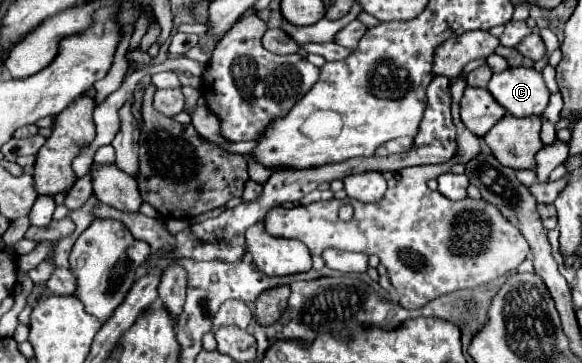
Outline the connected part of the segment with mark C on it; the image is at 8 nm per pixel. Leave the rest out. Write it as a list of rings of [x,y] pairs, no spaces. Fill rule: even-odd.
[[[509,67],[493,73],[487,89],[493,99],[515,117],[541,115],[551,95],[541,73],[527,67]]]

